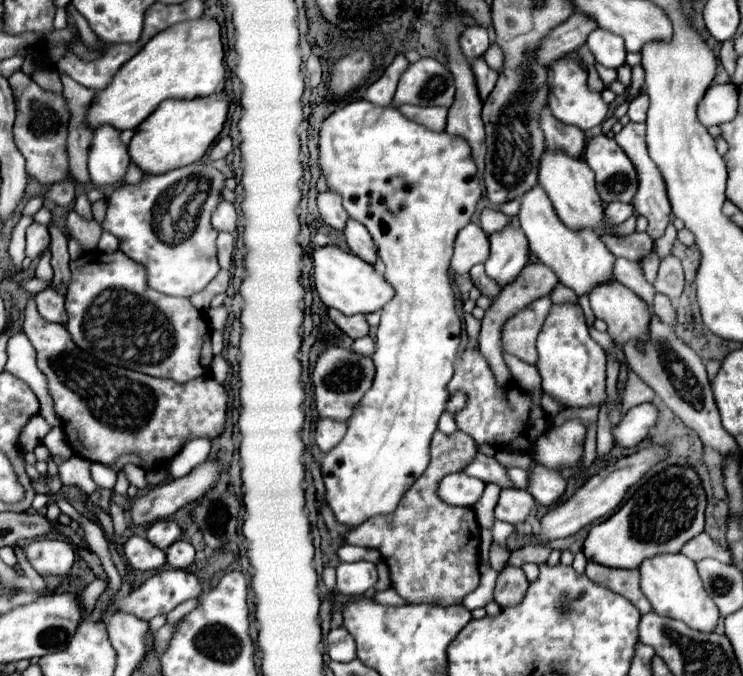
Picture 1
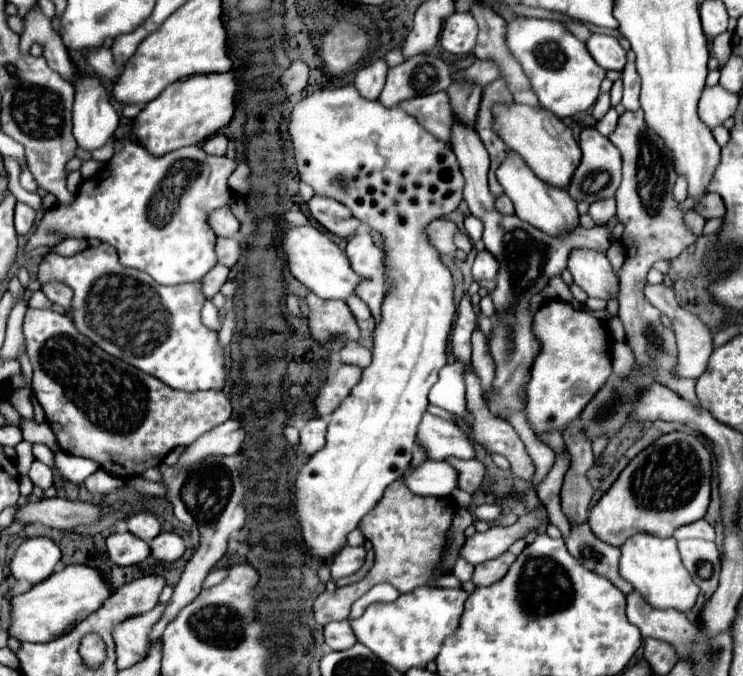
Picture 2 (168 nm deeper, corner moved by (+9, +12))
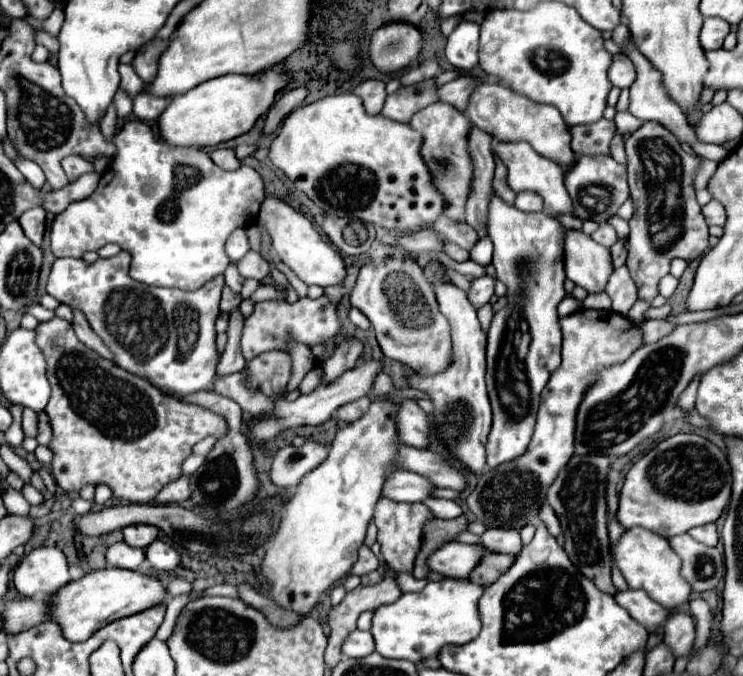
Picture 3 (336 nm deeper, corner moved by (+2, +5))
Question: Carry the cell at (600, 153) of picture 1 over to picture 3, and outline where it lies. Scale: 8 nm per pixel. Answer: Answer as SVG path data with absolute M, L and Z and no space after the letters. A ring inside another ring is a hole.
M596 155L596 157L578 157L576 163L564 175L566 189L570 191L572 199L572 215L578 219L592 219L602 223L616 215L620 205L628 199L628 183L626 183L626 169L618 165L610 155Z

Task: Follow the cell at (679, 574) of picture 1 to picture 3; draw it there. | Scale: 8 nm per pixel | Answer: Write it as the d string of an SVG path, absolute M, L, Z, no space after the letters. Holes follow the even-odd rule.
M632 527L624 531L618 543L612 547L612 555L630 589L646 591L650 599L654 599L666 609L674 609L688 599L690 585L680 577L682 561L678 559L678 555L674 555L674 551L670 551L670 545L658 533L652 533L642 527Z

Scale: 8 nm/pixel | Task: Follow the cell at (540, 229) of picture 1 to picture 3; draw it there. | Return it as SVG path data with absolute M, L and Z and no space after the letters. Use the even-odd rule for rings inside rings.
M494 143L492 145L494 155L498 155L498 159L506 165L508 169L508 185L512 191L520 193L520 191L534 191L538 195L542 195L542 199L546 201L546 213L550 215L560 215L560 213L570 213L570 197L568 191L562 183L564 179L564 169L554 163L552 159L546 159L542 155L538 155L530 143Z

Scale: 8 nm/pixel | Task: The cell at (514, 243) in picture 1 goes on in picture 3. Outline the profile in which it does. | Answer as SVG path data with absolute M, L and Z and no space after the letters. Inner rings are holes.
M484 275L484 277L478 277L470 283L468 301L474 309L480 309L482 305L486 305L492 295L494 295L494 279L492 277Z

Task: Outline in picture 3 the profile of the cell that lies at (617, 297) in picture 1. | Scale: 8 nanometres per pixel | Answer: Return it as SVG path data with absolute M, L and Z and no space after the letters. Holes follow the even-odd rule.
M574 229L564 233L564 271L570 281L582 285L588 293L604 291L612 275L610 251L592 241L590 235Z

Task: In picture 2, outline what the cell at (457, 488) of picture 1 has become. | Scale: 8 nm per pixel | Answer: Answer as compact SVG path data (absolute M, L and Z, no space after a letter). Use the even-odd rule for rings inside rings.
M427 460L417 468L403 474L407 488L419 496L447 498L455 488L459 488L459 472L449 462Z

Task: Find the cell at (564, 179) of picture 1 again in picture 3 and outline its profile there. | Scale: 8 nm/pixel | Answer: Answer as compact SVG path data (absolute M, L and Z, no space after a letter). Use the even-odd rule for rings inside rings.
M478 83L470 95L464 115L474 127L486 131L496 141L526 141L534 147L534 151L546 155L548 159L554 159L564 169L576 161L574 153L570 151L568 125L564 123L560 111L552 105L542 105L528 99L526 95L514 93L500 83Z

